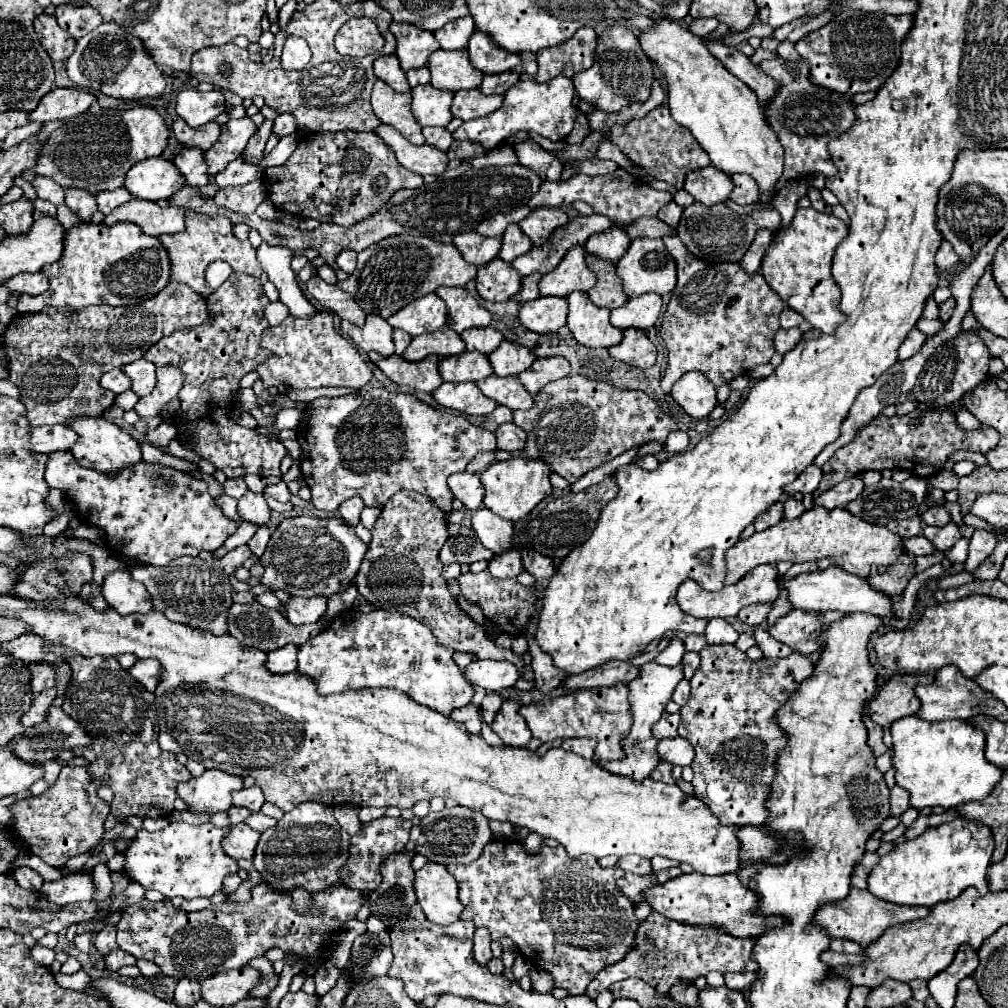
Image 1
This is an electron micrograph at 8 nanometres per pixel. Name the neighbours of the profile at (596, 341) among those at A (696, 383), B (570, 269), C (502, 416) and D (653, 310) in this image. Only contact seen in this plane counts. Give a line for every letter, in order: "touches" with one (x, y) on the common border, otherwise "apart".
A: apart
B: touches (578, 290)
C: apart
D: touches (613, 325)

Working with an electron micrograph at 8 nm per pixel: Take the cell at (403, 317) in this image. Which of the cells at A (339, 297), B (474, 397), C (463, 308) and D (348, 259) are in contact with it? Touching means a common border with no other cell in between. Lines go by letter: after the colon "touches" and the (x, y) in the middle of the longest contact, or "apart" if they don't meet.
A: apart
B: apart
C: touches (445, 306)
D: apart

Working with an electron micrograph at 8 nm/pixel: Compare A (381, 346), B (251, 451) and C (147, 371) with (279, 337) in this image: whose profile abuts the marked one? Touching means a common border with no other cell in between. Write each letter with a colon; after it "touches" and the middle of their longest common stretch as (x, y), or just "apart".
A: touches (350, 341)
B: touches (264, 348)
C: apart

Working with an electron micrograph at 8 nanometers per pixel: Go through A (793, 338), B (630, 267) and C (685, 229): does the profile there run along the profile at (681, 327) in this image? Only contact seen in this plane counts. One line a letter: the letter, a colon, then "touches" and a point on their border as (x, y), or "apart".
A: touches (773, 340)
B: touches (673, 261)
C: touches (698, 257)

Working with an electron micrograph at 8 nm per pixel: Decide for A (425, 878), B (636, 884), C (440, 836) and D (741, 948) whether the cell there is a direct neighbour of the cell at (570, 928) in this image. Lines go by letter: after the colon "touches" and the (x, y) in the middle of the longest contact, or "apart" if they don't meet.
A: touches (458, 891)
B: touches (620, 889)
C: touches (476, 859)
D: touches (615, 962)

